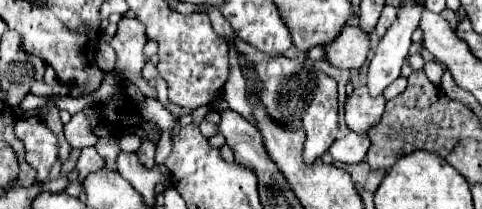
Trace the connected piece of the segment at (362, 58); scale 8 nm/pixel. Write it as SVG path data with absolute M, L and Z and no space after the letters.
M344 26L344 32L340 32L332 44L324 44L324 52L330 66L352 70L366 62L368 44L370 38L358 26Z

